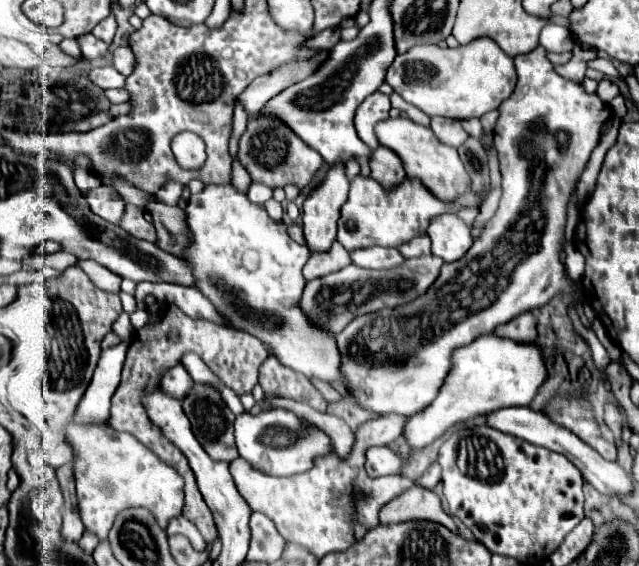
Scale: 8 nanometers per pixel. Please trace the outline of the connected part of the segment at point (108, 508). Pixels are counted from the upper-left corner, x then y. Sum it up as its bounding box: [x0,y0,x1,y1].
[66,422,184,540]

